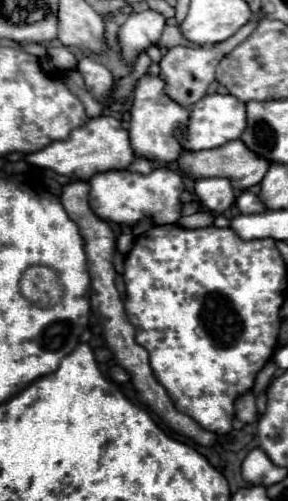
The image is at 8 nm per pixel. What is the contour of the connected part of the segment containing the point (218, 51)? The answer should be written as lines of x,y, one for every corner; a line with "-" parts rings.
253,18
251,22
247,22
235,36
231,36
225,42
213,44
213,46
201,46
201,48
185,48
185,46
177,46
177,48
169,48
167,54
161,58
159,62
159,76
165,82
165,94
181,104
181,106
191,106
197,100
201,100
209,88
209,84
215,80
215,68
219,64
219,60
229,54
239,42
243,42
257,26
257,20

